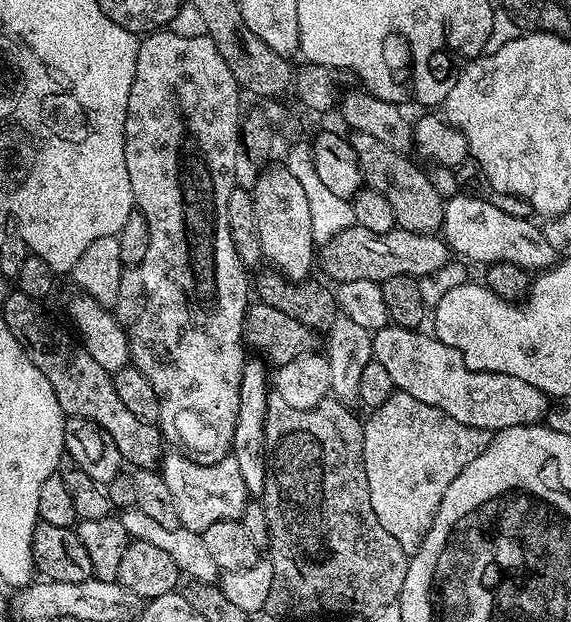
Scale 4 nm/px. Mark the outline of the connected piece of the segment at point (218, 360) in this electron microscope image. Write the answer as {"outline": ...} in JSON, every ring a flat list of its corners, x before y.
{"outline":[[159,30,149,33,139,43,138,57,136,58,136,74,132,82,132,90,128,94,128,114,126,115,126,141,124,142,124,162,128,162,128,182,132,186,132,194,134,195,134,202,137,211,144,214,144,218,148,222,148,230,150,231,150,241,148,242,148,254,144,254,144,258,136,265,127,267,120,278,120,286,116,290,116,301,118,300,118,310,116,309,116,317,121,324,123,330,127,334,127,342,130,344,130,359,133,367,138,368,144,374,144,378,148,378,148,382,152,382,152,390,156,390,156,398,160,402,160,418,157,425,162,430,163,437,167,441,170,440,175,449,181,450,185,455,189,456,191,460,195,460,197,464,215,464,220,462,220,458,231,455,232,445,234,442,234,431,236,430,236,416,240,410,240,378,244,366,248,362,247,345,244,343,246,335,246,309,252,303,252,280,248,275,248,269,245,264,240,262,240,258,236,254,236,246,232,246,232,234,228,230,228,194,232,194,232,190,236,187,236,180,234,180,234,171,238,168,238,152,240,153,240,115,238,116,238,95,240,89,236,78,233,77,231,70,228,68,228,63,224,62,224,58,220,56,219,50,216,50,216,43,212,42,212,38,205,34,199,36,181,36,178,32,170,32,172,30]]}

